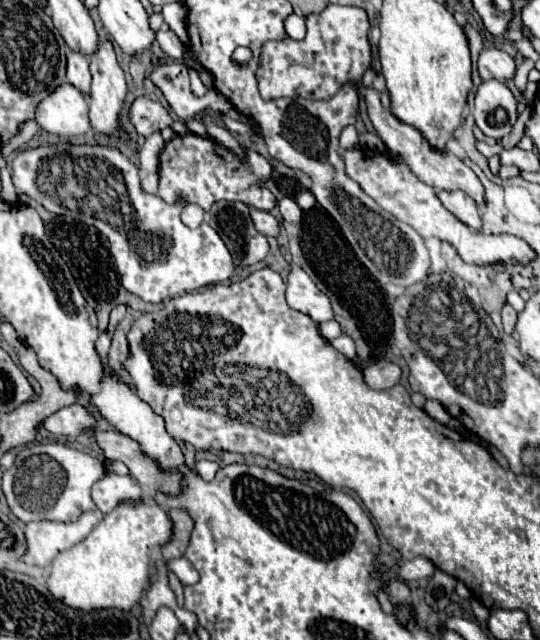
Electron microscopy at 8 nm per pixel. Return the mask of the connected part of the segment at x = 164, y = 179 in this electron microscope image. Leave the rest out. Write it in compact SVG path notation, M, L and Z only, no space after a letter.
M182 133L182 135L174 135L174 139L170 139L164 147L164 151L160 153L160 189L158 195L164 201L174 201L176 193L180 193L182 197L188 199L188 203L196 203L200 205L204 211L208 211L216 201L226 199L226 201L242 201L246 205L252 205L256 209L262 211L272 211L276 207L276 197L272 195L272 191L268 187L264 187L264 181L272 177L272 165L254 149L244 147L244 157L238 157L232 149L216 143L210 137L200 137L196 133Z

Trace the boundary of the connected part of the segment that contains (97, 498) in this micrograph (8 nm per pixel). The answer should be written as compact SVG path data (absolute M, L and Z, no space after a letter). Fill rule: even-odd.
M106 473L104 479L100 479L94 487L92 487L92 499L96 503L96 507L102 513L110 513L116 505L120 503L136 503L142 497L142 487L130 477L130 475L114 475L114 473Z

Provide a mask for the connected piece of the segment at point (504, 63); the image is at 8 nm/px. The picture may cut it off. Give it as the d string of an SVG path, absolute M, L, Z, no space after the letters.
M488 47L480 53L480 59L478 59L478 71L480 71L480 77L486 81L486 79L498 79L498 81L506 81L506 79L512 79L514 77L514 59L502 51L502 49L496 49L496 47Z

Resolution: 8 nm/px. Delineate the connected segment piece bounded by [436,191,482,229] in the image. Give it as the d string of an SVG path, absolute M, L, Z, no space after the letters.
M438 191L436 195L444 203L444 207L448 211L452 211L468 227L472 227L472 229L482 227L482 219L476 209L476 201L472 201L472 197L468 197L464 191Z

